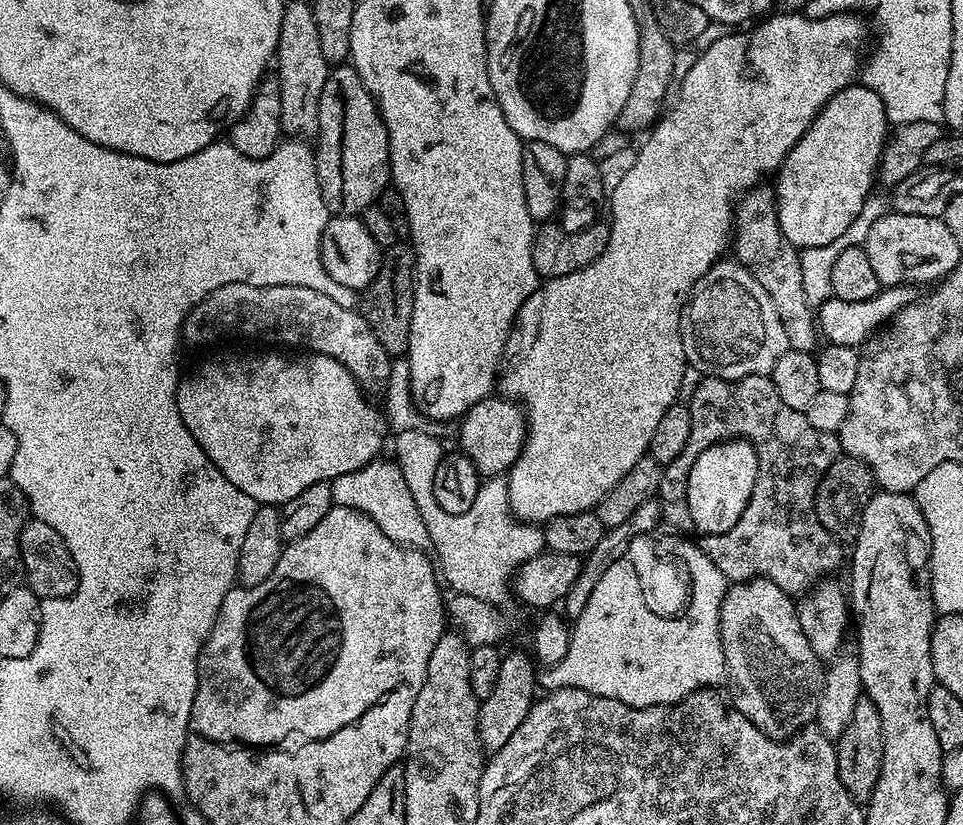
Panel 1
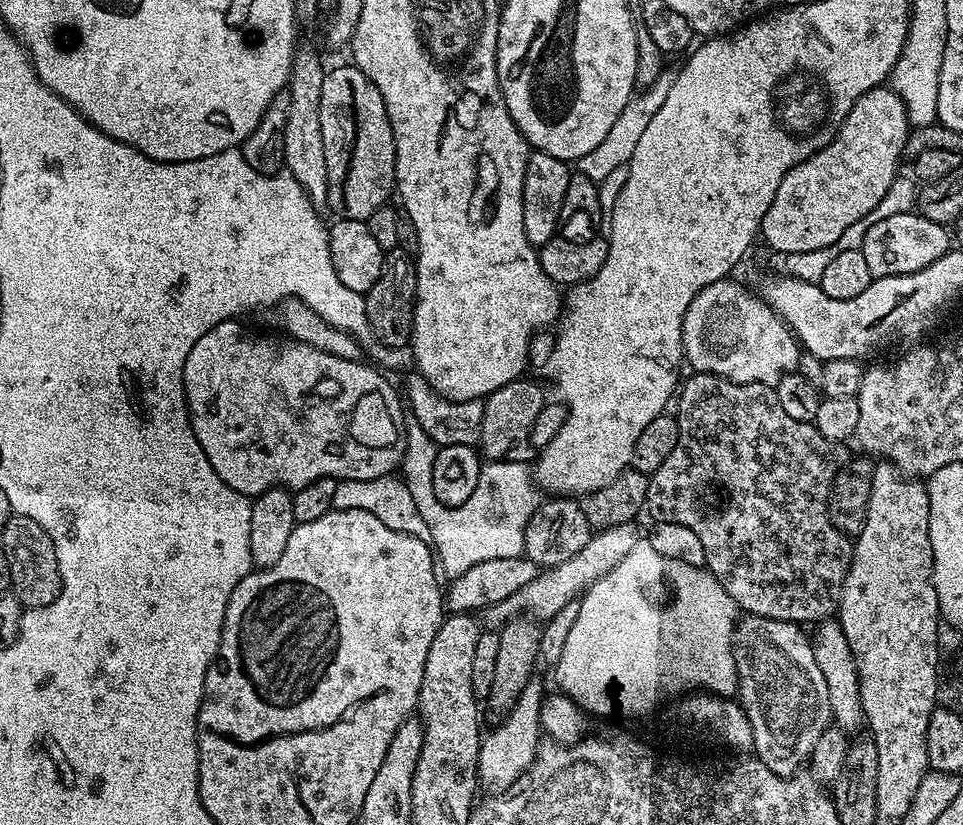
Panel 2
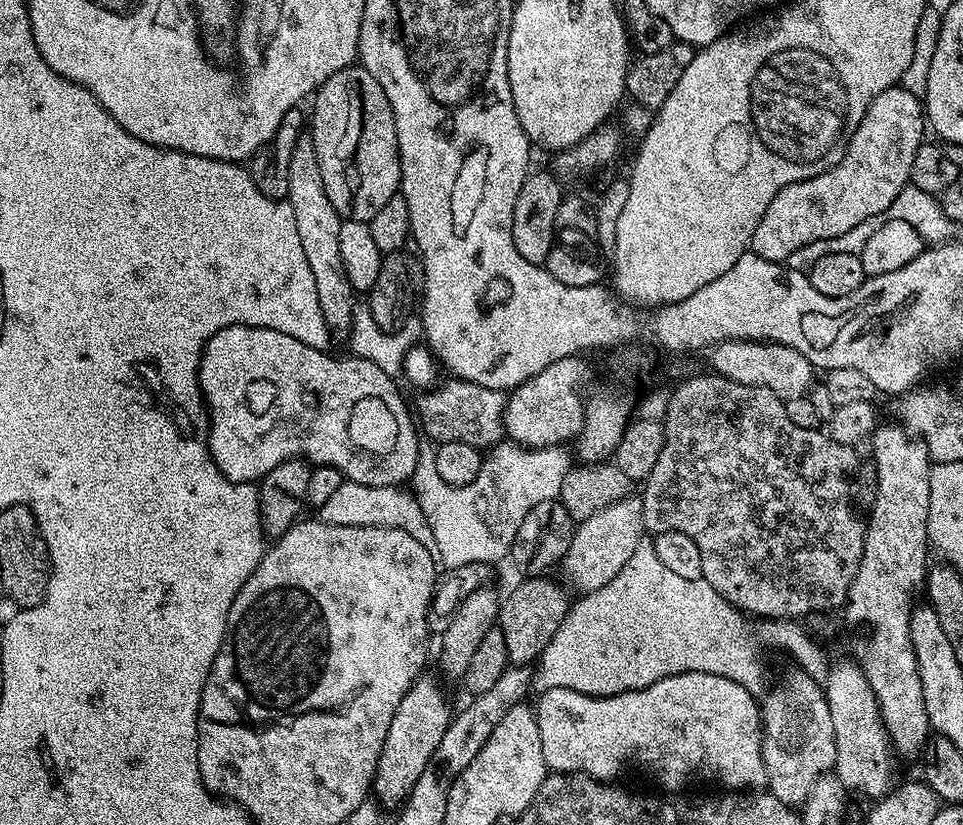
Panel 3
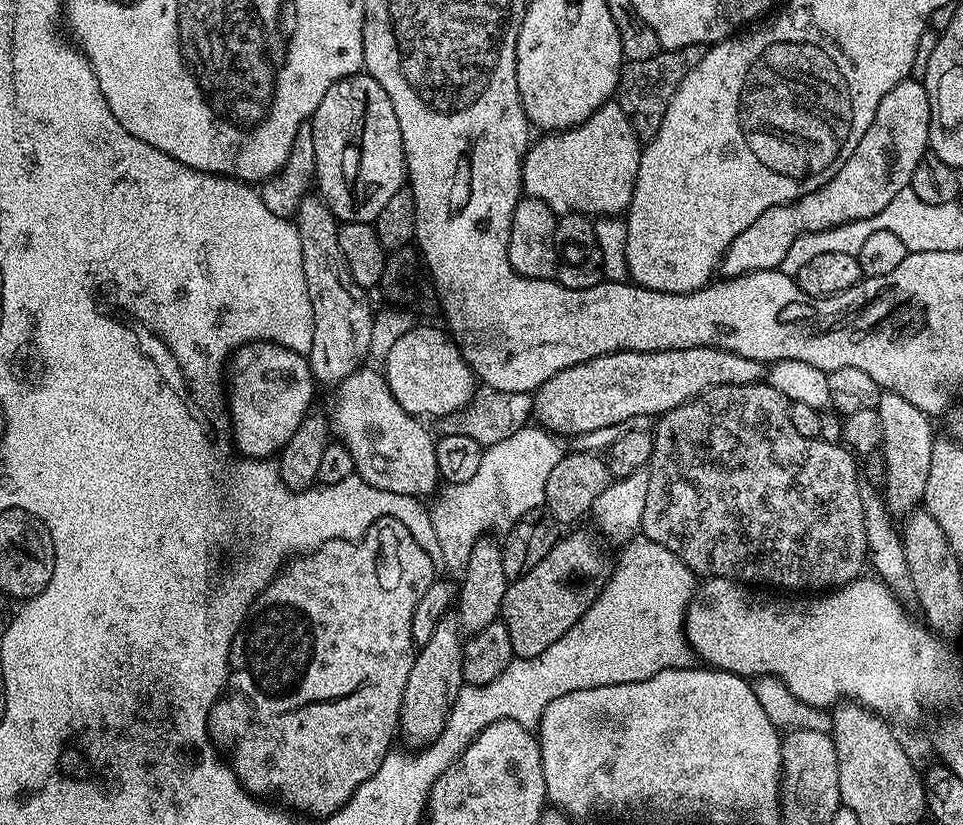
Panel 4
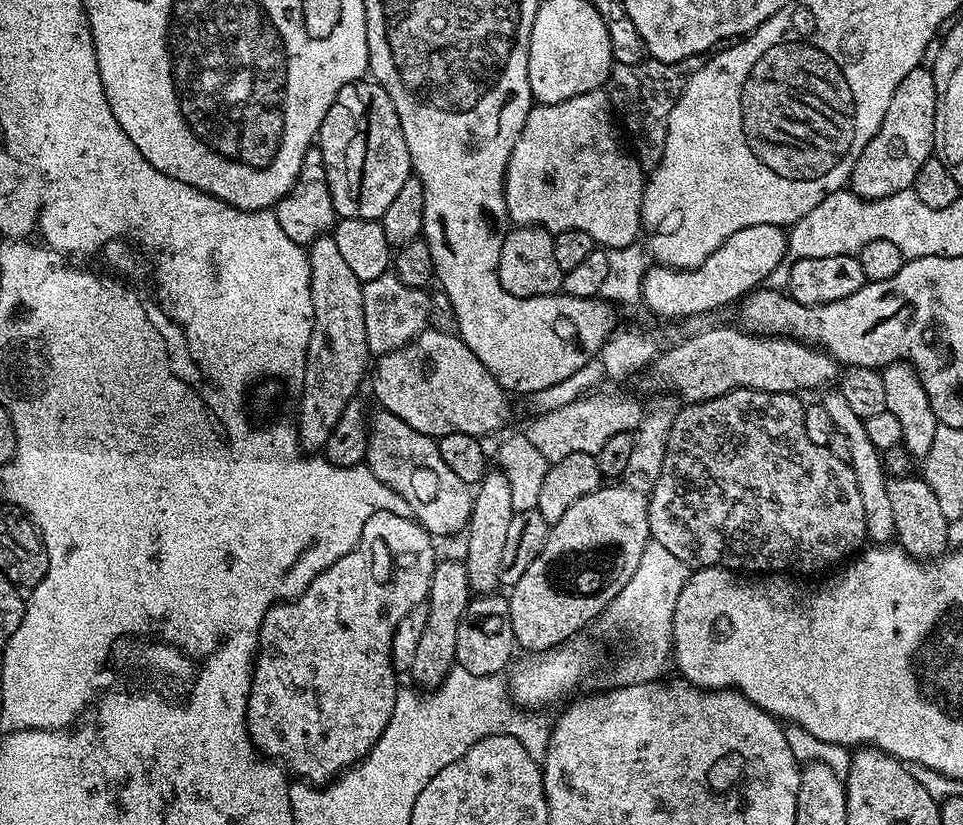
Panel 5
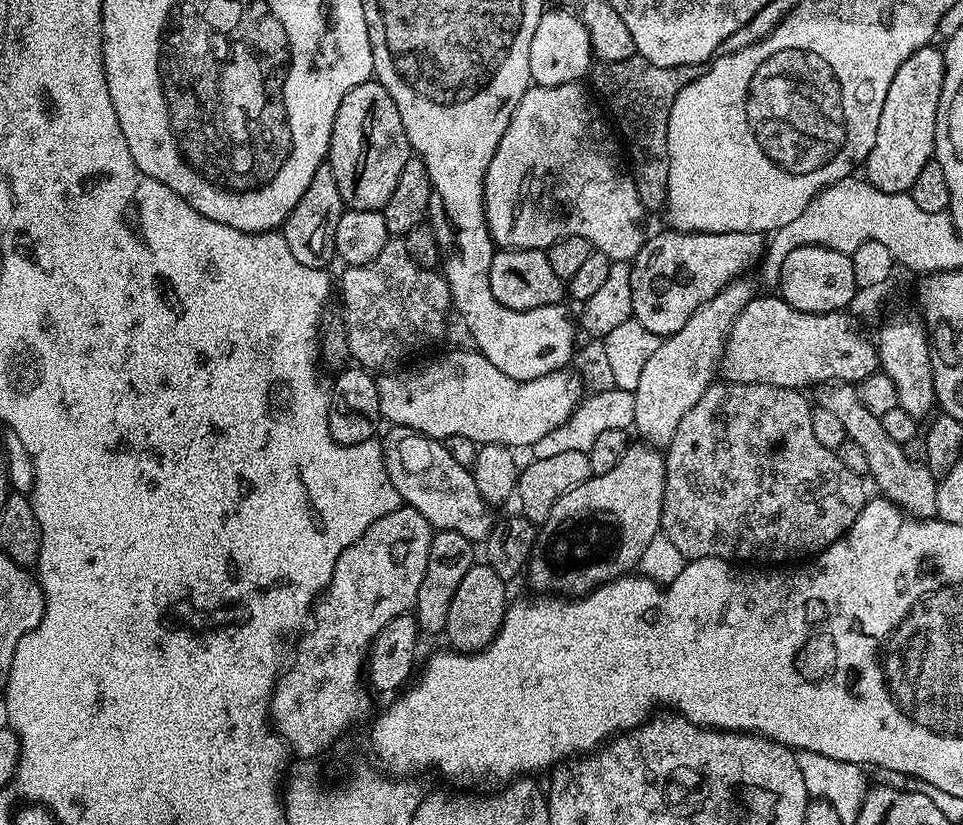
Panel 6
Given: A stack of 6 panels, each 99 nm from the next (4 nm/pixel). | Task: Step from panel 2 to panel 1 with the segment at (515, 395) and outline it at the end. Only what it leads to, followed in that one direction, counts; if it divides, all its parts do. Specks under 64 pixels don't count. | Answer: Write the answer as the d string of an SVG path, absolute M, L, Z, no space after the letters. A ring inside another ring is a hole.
M490 394L482 398L477 404L468 408L459 424L459 451L463 452L466 458L470 458L470 462L474 462L476 471L481 477L504 476L524 449L525 413L516 401L509 400L503 395Z

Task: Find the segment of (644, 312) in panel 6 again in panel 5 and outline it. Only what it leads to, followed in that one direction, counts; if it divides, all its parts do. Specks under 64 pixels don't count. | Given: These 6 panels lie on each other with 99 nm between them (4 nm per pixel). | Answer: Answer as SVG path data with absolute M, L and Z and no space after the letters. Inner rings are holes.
M763 224L762 226L746 226L746 230L738 230L702 262L697 268L668 268L664 264L649 267L648 273L642 282L640 299L643 307L648 307L656 316L665 316L668 320L683 321L685 318L703 317L715 308L724 308L727 304L735 305L749 292L755 291L767 281L768 275L774 266L785 263L784 255L788 249L788 234L781 225Z

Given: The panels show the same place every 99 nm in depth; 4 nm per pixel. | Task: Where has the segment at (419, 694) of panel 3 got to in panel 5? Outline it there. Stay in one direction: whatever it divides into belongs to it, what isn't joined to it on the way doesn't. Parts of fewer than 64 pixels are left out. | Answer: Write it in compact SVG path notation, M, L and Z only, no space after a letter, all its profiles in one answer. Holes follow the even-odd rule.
M437 559L426 601L428 606L426 630L422 630L422 639L418 642L418 651L414 654L414 662L410 669L410 675L421 684L419 685L421 689L432 690L443 684L448 672L454 666L456 659L454 641L458 638L458 622L462 620L469 599L466 566L462 562L456 561L455 564L452 560Z

